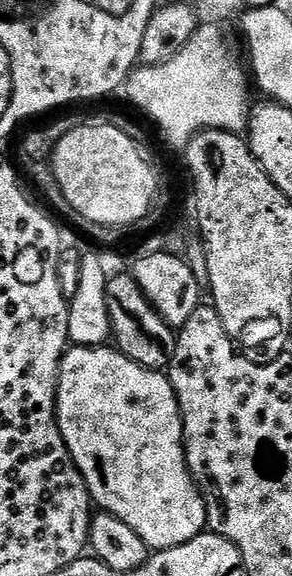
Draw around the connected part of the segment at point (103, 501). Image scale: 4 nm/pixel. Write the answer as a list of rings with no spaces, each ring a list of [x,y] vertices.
[[[107,345],[101,347],[72,346],[61,361],[55,416],[59,419],[61,437],[69,449],[77,469],[83,474],[83,480],[91,494],[92,504],[96,508],[102,509],[106,514],[125,521],[125,525],[129,525],[129,529],[133,529],[133,533],[137,533],[137,537],[141,537],[141,541],[145,541],[152,552],[173,549],[177,545],[185,545],[189,541],[193,541],[193,537],[204,534],[208,530],[207,499],[204,492],[192,479],[191,470],[187,468],[187,453],[183,449],[183,418],[179,412],[179,402],[175,396],[173,385],[170,378],[163,371],[151,371],[148,367],[137,365],[132,359],[125,357],[122,351],[112,349]]]

